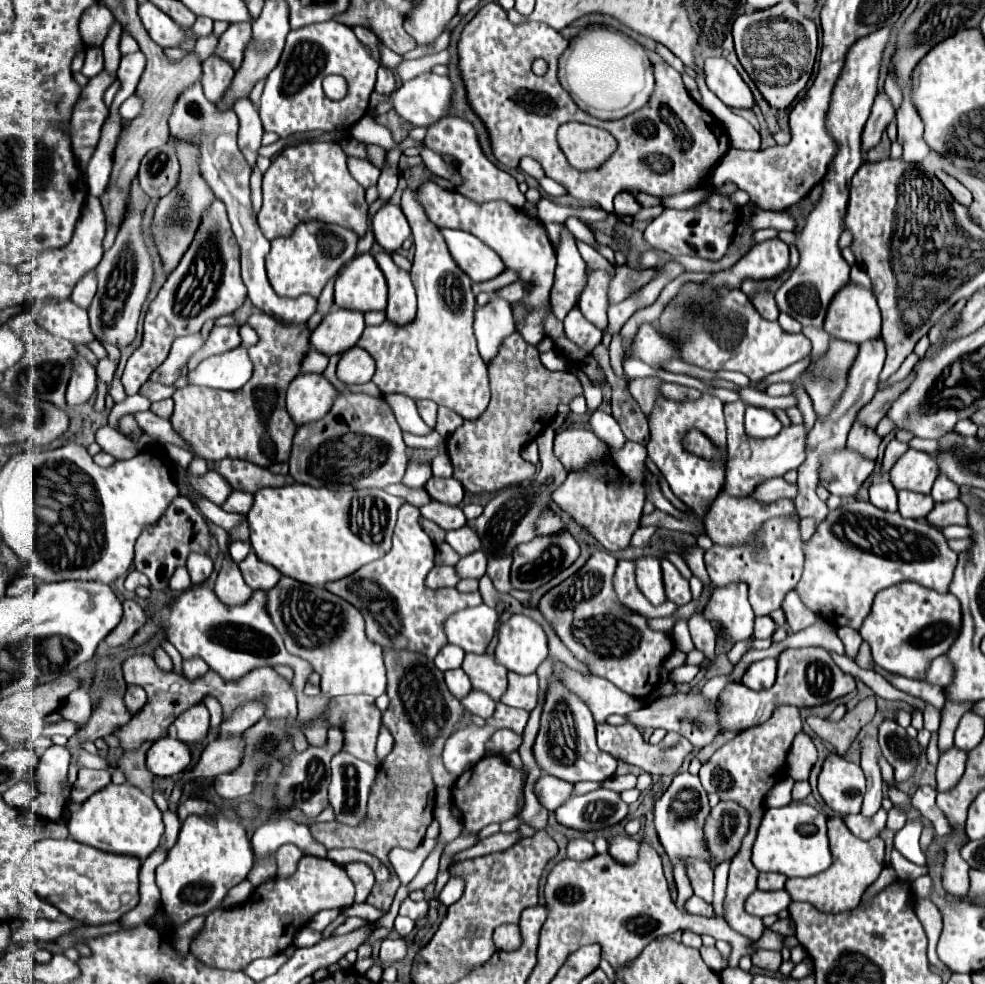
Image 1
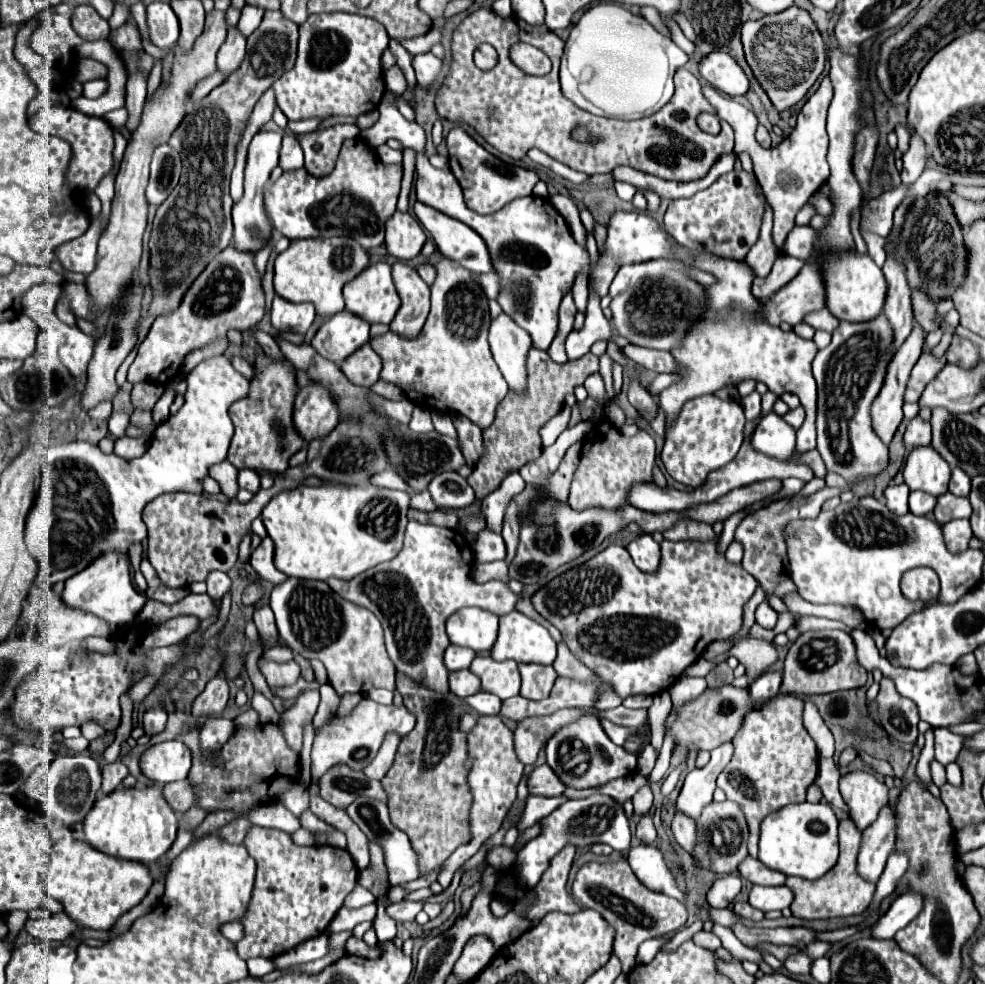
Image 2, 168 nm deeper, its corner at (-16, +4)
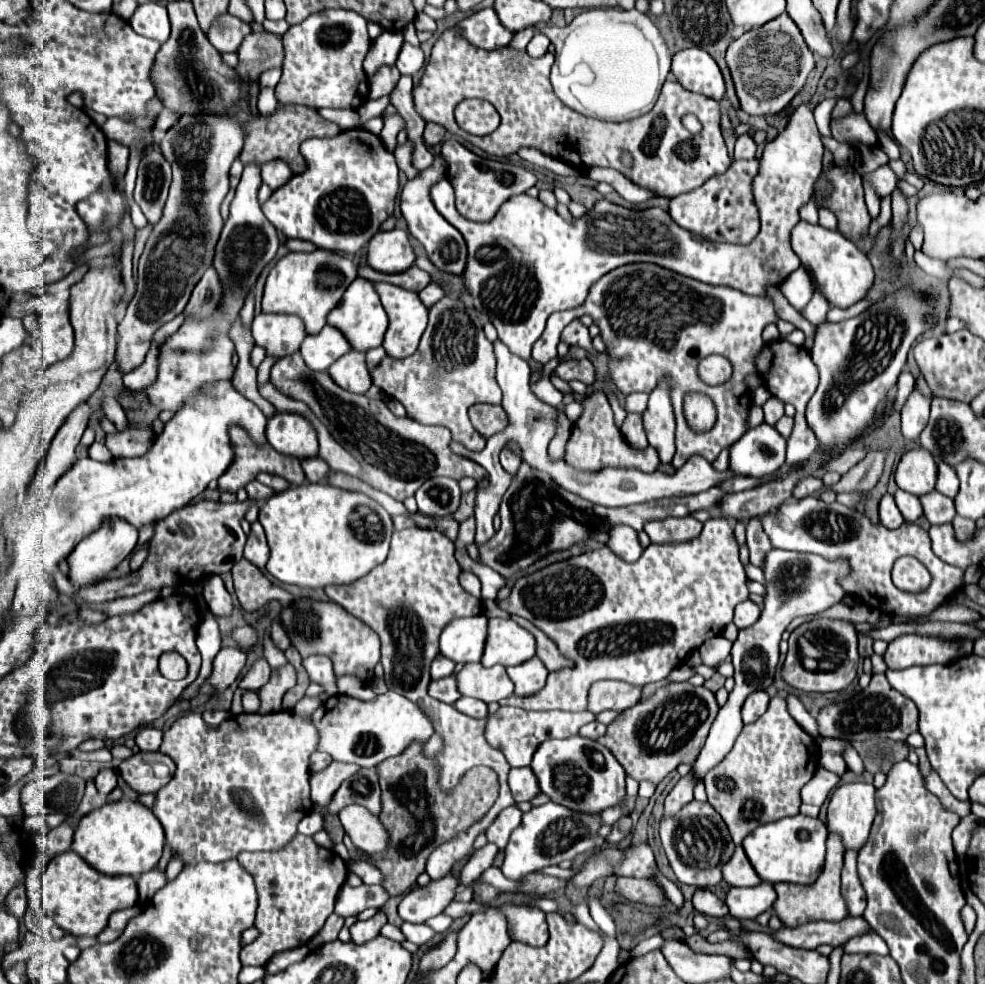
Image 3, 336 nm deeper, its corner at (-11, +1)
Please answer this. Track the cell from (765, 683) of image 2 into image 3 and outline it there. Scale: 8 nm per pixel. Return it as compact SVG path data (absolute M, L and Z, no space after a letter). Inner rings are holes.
M763 690L749 694L747 700L745 700L745 704L743 704L743 708L741 708L743 724L755 722L767 710L767 704L769 704L769 696Z

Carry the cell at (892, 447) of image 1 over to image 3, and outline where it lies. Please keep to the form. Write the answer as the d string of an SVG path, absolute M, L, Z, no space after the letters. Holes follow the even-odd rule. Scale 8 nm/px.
M915 388L901 410L901 424L903 424L901 430L903 430L905 440L915 442L919 438L919 434L923 432L929 420L929 406L931 406L931 398L923 396Z

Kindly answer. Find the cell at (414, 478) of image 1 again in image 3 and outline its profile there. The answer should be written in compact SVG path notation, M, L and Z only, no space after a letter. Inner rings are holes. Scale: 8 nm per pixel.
M301 484L273 494L259 510L259 522L265 528L269 544L267 572L283 584L299 588L325 588L331 584L351 584L383 564L389 552L393 522L387 510L361 492L349 492L331 484Z

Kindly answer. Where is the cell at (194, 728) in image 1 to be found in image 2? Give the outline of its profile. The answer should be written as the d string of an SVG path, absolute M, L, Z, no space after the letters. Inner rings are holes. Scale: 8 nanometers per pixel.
M220 673L212 681L208 681L206 689L194 699L192 715L194 717L220 715L226 709L226 703L228 703L228 683Z

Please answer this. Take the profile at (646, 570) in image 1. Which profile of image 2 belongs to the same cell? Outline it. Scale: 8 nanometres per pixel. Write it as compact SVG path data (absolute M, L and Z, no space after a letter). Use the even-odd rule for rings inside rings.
M640 535L628 547L628 553L634 559L634 565L644 573L656 573L660 567L660 545L652 539L652 535Z

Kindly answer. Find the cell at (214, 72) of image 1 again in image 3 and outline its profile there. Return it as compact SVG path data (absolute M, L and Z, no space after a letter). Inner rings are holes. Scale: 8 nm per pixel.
M221 14L213 20L207 38L221 54L225 54L225 52L237 52L239 44L247 34L251 34L251 24L231 14Z

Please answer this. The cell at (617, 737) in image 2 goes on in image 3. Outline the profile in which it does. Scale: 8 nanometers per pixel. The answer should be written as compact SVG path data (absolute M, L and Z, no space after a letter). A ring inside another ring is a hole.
M589 722L589 724L585 724L583 728L579 728L579 736L585 736L585 738L595 740L595 738L603 736L603 732L605 732L605 730L607 730L607 726L605 726L605 724L599 724L599 722Z

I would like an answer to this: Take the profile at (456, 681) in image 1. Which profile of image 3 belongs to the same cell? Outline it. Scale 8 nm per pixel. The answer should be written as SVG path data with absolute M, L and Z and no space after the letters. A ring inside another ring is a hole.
M447 676L447 678L441 678L441 680L431 680L427 692L429 692L431 698L435 698L439 702L445 702L445 704L455 704L459 700L459 690L457 690L455 676Z

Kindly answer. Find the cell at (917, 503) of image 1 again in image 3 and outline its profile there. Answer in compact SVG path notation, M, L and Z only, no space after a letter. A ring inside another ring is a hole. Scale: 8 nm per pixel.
M905 490L895 492L895 504L903 514L905 522L915 522L923 514L923 506L919 504L919 498L913 494L907 494Z

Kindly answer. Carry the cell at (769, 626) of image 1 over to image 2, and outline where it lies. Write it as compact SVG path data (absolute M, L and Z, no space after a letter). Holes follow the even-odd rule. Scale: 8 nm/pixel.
M762 601L756 609L756 623L766 629L774 629L778 623L778 613L766 601Z

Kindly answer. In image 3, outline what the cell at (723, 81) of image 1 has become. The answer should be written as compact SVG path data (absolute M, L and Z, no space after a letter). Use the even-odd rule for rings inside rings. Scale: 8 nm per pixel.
M687 48L673 54L671 72L689 92L697 92L713 100L721 100L725 94L723 76L717 62L701 48Z

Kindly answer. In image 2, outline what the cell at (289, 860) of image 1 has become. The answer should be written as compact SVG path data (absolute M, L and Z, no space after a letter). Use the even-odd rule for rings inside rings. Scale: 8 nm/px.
M396 673L396 689L404 697L404 705L408 705L408 711L416 715L416 727L402 739L394 765L380 783L388 795L390 821L394 823L394 827L410 837L410 843L420 853L420 865L424 865L424 873L428 873L444 863L460 843L468 841L468 805L472 803L464 771L464 759L468 755L468 733L460 731L460 717L468 711L468 705L452 691L438 693L404 673Z

